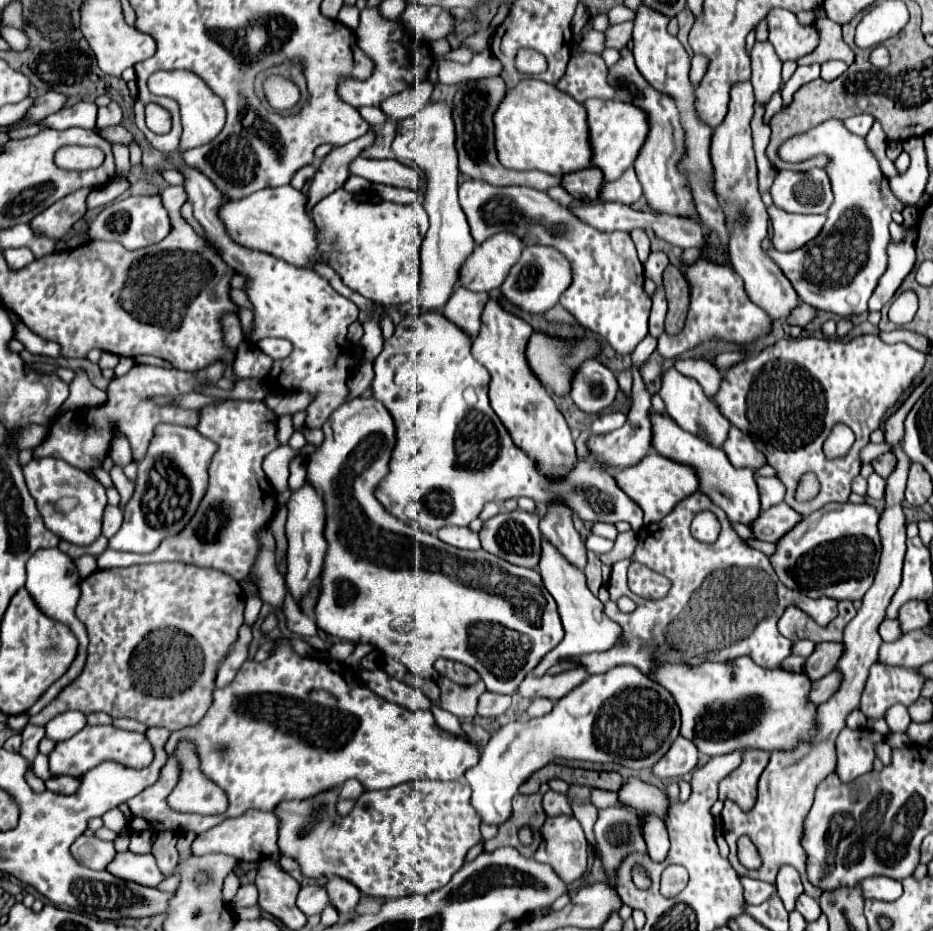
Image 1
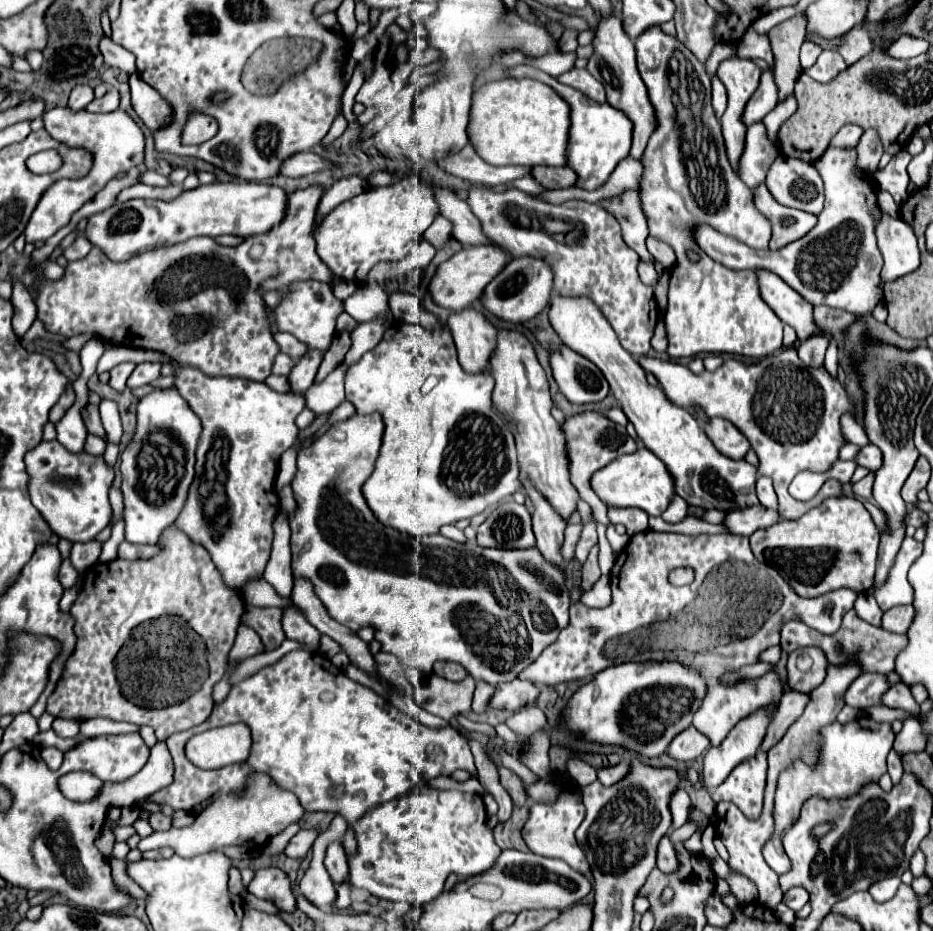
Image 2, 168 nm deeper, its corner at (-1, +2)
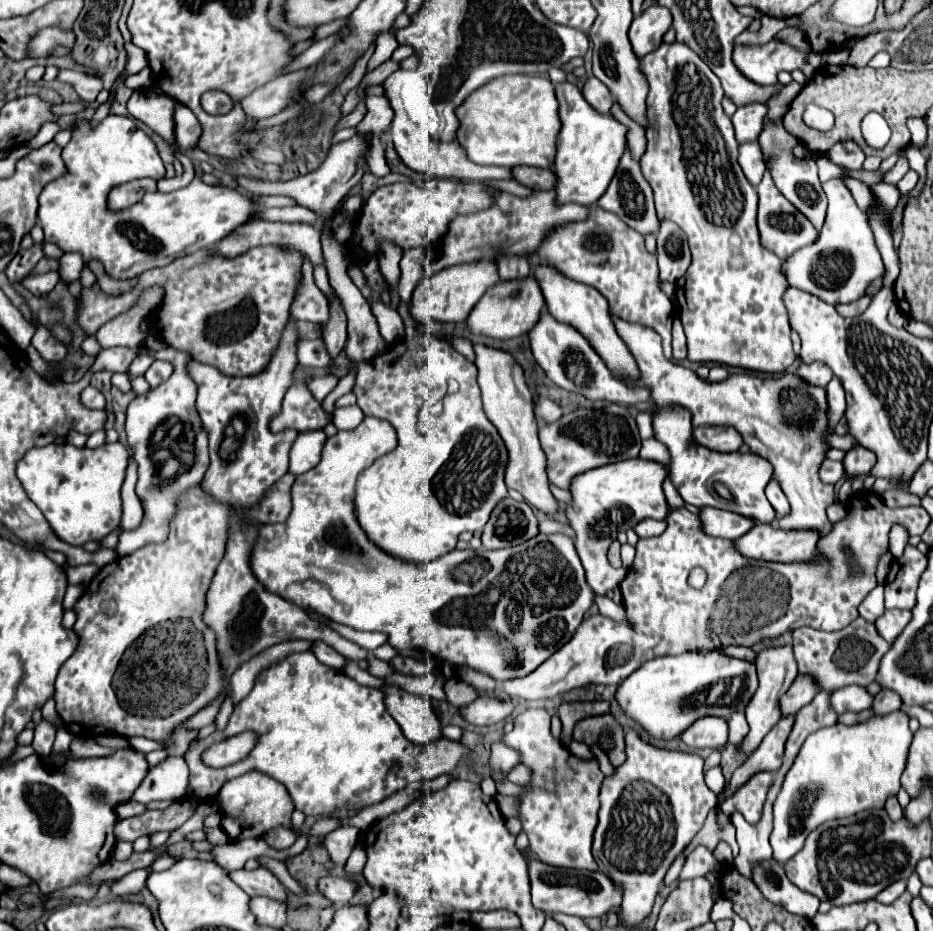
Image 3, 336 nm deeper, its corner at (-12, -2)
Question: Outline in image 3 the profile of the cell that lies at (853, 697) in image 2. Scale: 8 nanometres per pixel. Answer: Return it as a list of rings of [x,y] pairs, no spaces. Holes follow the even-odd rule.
[[[844,687],[830,695],[830,707],[842,715],[846,711],[864,711],[872,705],[872,695],[864,687]]]

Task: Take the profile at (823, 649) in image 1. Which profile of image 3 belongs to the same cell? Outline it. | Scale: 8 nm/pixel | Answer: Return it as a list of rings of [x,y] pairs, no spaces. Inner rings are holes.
[[[798,675],[794,679],[794,683],[790,685],[790,689],[780,699],[780,713],[782,713],[782,717],[796,715],[804,705],[808,705],[814,699],[816,693],[818,693],[816,691],[816,683],[812,685],[808,677]]]

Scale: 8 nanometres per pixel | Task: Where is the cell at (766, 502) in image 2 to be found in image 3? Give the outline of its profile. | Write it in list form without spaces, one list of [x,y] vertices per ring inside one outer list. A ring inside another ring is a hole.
[[[772,479],[772,481],[768,483],[768,487],[766,487],[766,495],[768,495],[772,507],[776,509],[778,519],[790,513],[790,503],[788,503],[788,499],[786,499],[786,495],[784,495],[784,491],[780,489],[780,483],[778,483],[776,479]]]

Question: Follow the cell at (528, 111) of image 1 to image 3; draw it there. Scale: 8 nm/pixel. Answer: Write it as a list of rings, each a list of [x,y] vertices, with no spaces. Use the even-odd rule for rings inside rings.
[[[502,75],[492,79],[468,95],[468,99],[456,109],[456,117],[460,121],[456,141],[472,163],[552,167],[560,119],[550,79],[538,75]]]

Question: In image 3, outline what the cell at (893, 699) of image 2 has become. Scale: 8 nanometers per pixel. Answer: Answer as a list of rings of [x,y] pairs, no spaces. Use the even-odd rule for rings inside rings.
[[[882,689],[872,701],[872,711],[874,711],[874,715],[888,715],[892,711],[898,711],[900,705],[902,705],[900,697],[894,691]]]

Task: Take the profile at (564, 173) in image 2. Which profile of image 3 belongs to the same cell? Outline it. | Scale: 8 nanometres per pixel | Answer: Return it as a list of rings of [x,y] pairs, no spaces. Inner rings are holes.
[[[520,165],[520,167],[512,167],[512,177],[520,185],[526,185],[526,187],[530,187],[534,191],[554,189],[554,185],[556,185],[556,175],[550,169],[538,169],[538,167]]]

